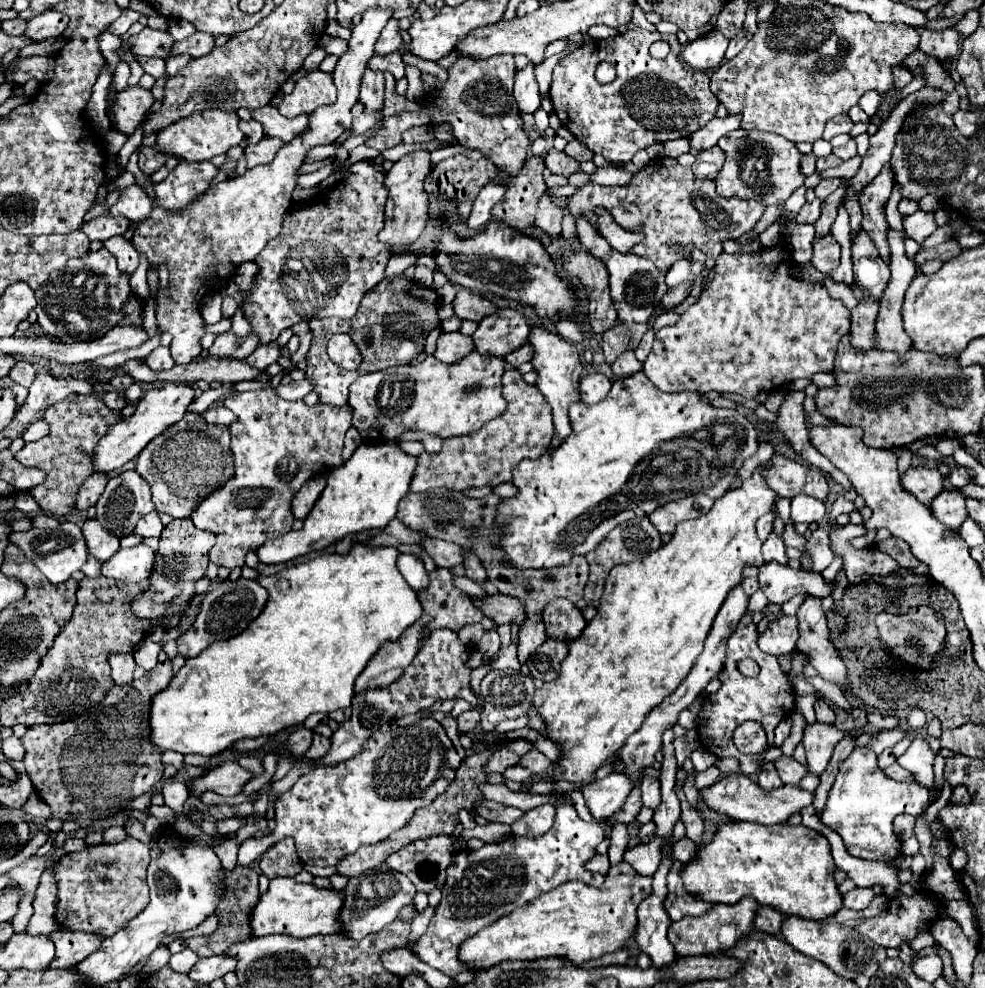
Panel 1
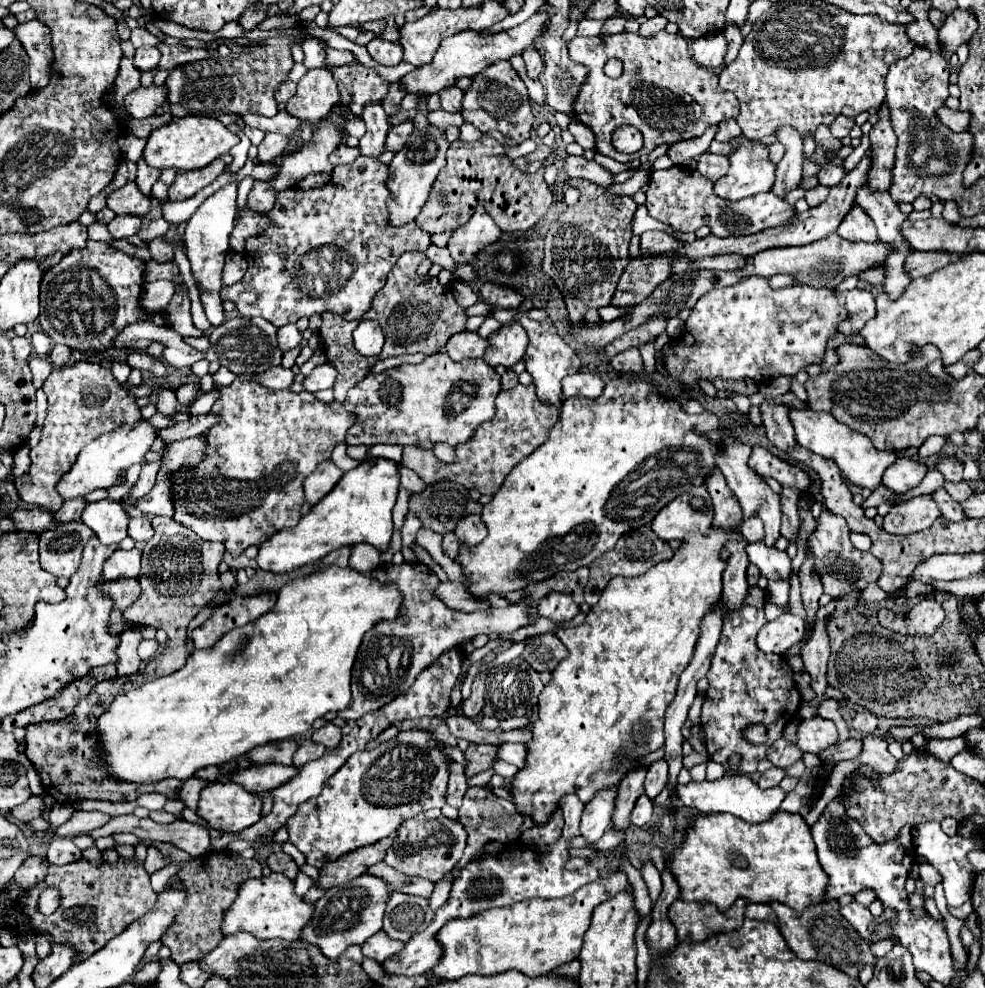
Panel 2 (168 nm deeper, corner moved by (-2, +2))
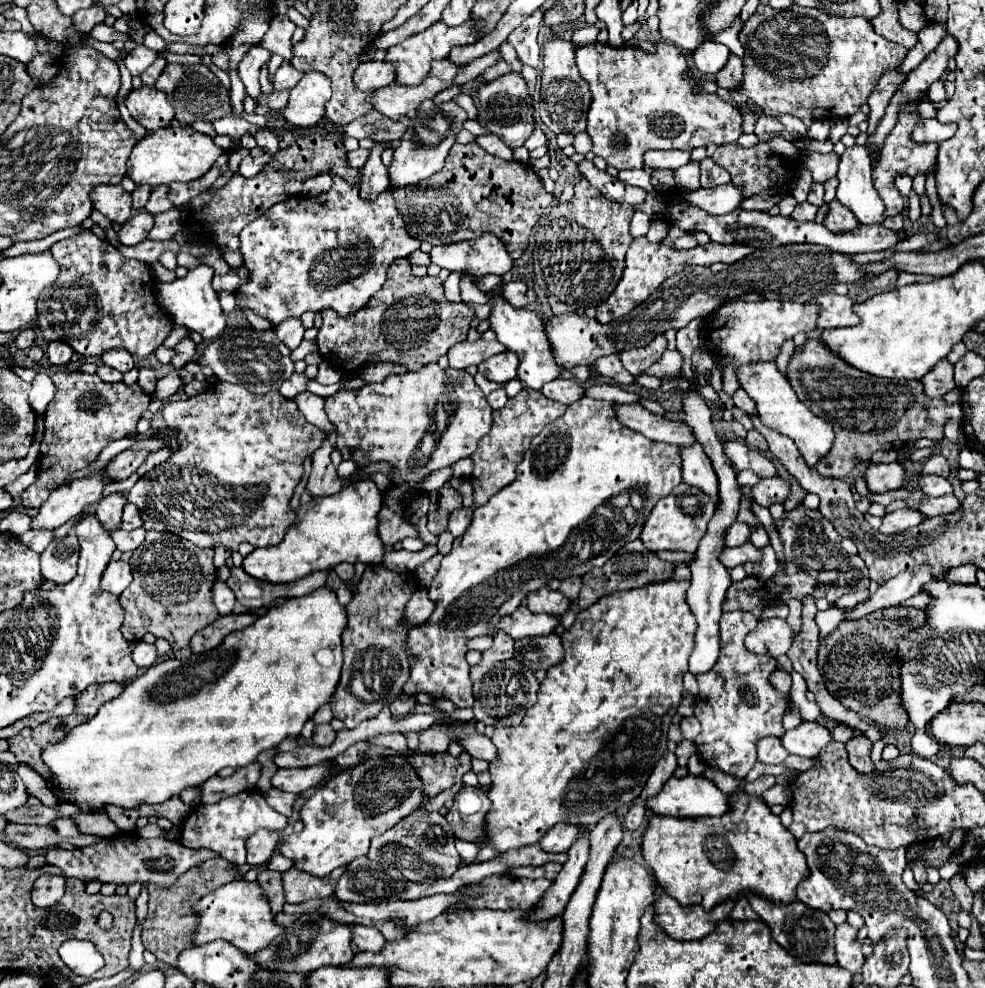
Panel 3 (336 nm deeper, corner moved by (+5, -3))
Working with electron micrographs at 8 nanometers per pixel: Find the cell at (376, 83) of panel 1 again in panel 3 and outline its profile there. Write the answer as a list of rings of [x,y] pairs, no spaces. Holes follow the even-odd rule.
[[[376,144],[370,150],[370,158],[362,168],[362,186],[360,186],[360,194],[366,200],[372,200],[374,196],[378,196],[380,192],[388,190],[390,180],[388,180],[388,168],[382,164],[380,154],[382,154],[382,144]]]

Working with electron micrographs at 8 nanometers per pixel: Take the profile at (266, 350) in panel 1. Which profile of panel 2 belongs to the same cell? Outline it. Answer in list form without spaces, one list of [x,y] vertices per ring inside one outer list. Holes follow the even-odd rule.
[[[285,325],[277,331],[277,345],[281,347],[281,351],[289,351],[293,347],[297,347],[301,341],[301,333],[297,331],[295,325]]]

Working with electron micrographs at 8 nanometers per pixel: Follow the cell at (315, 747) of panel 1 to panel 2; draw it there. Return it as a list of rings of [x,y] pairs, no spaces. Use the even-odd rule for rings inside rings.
[[[327,723],[325,727],[321,727],[321,729],[317,729],[315,733],[313,733],[313,737],[311,737],[315,743],[321,743],[321,745],[325,745],[327,749],[335,749],[337,745],[339,745],[339,741],[341,741],[341,729],[339,727],[335,727],[333,723]]]

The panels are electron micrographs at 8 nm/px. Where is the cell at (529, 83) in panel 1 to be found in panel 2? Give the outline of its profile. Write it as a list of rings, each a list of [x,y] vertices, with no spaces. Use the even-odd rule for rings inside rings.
[[[527,49],[525,55],[523,55],[523,61],[525,61],[525,67],[527,67],[527,77],[537,81],[541,71],[543,71],[543,59],[539,55],[537,49]]]

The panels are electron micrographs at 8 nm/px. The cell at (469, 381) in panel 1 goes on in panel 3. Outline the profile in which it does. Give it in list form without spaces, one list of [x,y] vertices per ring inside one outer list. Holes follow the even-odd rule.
[[[428,364],[418,372],[394,374],[380,384],[366,384],[358,390],[346,388],[338,394],[326,398],[324,406],[330,422],[336,426],[338,440],[336,448],[342,452],[344,460],[354,460],[358,468],[366,468],[372,462],[388,462],[394,468],[394,476],[390,476],[392,486],[384,492],[382,510],[378,514],[378,536],[384,544],[396,544],[406,536],[418,536],[416,528],[406,518],[406,502],[416,498],[420,490],[410,488],[404,482],[422,482],[432,472],[446,468],[462,458],[468,458],[482,436],[490,432],[492,426],[492,408],[488,406],[482,390],[476,386],[474,378],[466,370],[454,368],[440,368],[438,364]],[[436,406],[442,406],[446,412],[446,428],[438,430],[436,426]]]

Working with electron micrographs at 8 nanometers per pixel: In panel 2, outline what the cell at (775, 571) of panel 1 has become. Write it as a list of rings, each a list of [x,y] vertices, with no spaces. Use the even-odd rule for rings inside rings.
[[[763,541],[749,543],[747,555],[749,555],[749,561],[753,565],[757,565],[761,575],[769,581],[779,581],[779,579],[789,581],[793,575],[789,555],[785,551],[775,549],[775,547],[767,547]]]

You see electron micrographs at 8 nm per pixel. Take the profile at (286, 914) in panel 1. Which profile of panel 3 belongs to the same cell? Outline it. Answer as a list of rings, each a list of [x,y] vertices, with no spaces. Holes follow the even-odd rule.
[[[246,880],[228,882],[220,888],[216,888],[214,892],[206,894],[196,904],[196,912],[200,916],[200,922],[194,932],[194,944],[198,944],[198,946],[222,938],[222,940],[234,944],[240,952],[254,954],[254,952],[266,948],[266,944],[270,944],[274,938],[278,938],[284,932],[284,928],[274,924],[270,906],[268,906],[266,898],[260,894],[260,888],[256,882],[246,882]]]

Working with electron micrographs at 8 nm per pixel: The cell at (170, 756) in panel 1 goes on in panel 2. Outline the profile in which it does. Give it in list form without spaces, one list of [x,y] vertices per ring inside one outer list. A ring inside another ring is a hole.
[[[189,777],[183,781],[183,789],[179,793],[179,799],[191,809],[191,811],[197,811],[197,803],[199,803],[199,791],[207,785],[209,781],[207,779],[199,779],[199,777]]]

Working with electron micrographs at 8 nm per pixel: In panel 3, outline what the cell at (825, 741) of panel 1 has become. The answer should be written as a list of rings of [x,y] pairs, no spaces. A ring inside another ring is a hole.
[[[802,722],[798,728],[788,730],[782,736],[782,746],[796,756],[814,758],[830,742],[830,732],[818,722]]]

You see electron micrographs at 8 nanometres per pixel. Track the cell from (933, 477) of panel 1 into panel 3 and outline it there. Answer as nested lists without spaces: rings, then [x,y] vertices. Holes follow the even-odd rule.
[[[898,462],[892,464],[870,464],[864,470],[864,480],[870,492],[888,492],[898,490],[904,482],[904,468]]]

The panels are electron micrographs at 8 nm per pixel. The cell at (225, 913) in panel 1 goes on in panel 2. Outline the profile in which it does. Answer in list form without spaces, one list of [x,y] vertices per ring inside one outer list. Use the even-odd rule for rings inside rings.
[[[229,849],[223,851],[207,851],[205,855],[191,859],[181,871],[179,877],[187,885],[187,903],[185,909],[177,915],[173,925],[165,931],[161,941],[171,949],[171,959],[177,965],[183,965],[187,961],[199,961],[205,957],[205,953],[213,951],[217,943],[225,937],[221,931],[223,915],[229,909],[229,903],[233,897],[237,897],[237,891],[245,879],[259,877],[261,865],[255,859],[243,859],[239,853],[233,853]]]

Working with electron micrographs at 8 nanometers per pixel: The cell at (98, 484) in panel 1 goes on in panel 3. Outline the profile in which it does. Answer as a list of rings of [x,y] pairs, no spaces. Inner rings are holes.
[[[30,530],[30,532],[24,532],[22,536],[18,536],[18,540],[20,540],[24,546],[28,546],[30,550],[42,554],[44,548],[50,544],[52,534],[54,534],[54,532],[50,532],[50,530]]]

